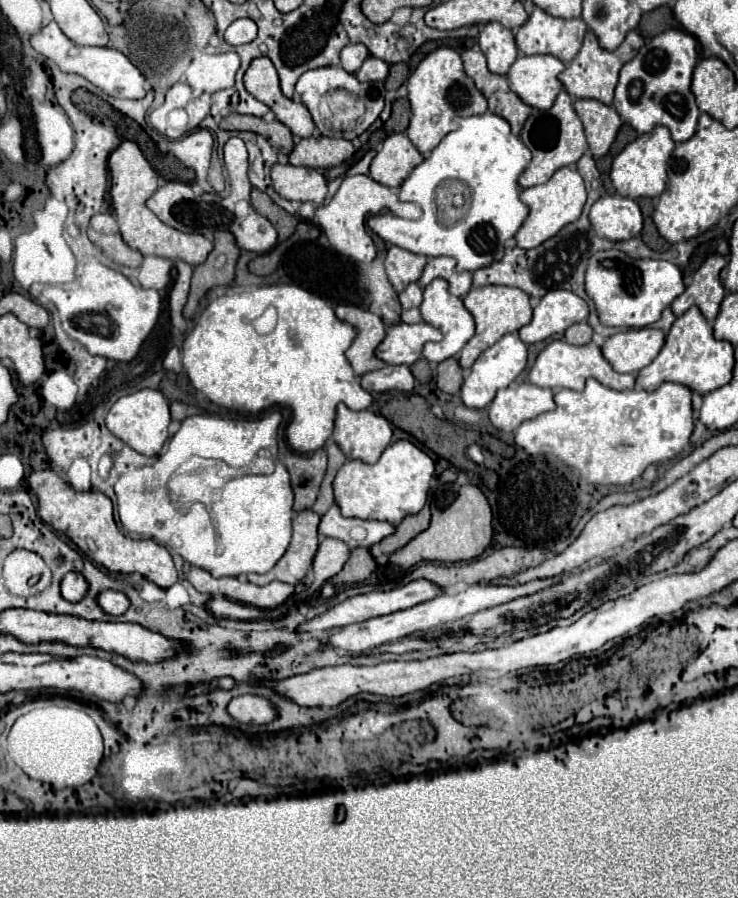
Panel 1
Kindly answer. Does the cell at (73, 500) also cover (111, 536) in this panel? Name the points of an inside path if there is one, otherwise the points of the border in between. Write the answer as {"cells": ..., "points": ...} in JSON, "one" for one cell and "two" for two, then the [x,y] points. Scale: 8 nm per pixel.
{"cells":"one","points":[[89,509]]}

